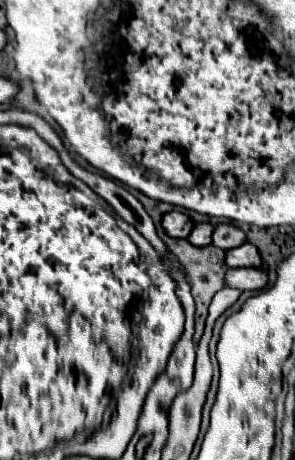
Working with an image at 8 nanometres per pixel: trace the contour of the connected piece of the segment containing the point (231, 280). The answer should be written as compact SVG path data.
M228 269L226 271L226 287L234 287L240 291L256 291L266 285L268 277L260 269Z

